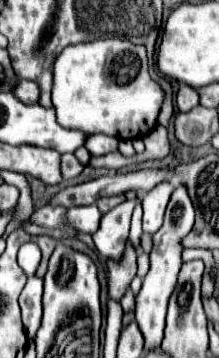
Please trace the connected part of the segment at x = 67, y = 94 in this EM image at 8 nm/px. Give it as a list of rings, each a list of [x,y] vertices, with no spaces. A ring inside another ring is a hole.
[[[100,39],[66,47],[54,61],[52,69],[52,105],[58,123],[66,129],[78,129],[88,135],[104,133],[118,139],[144,137],[156,127],[156,117],[162,105],[164,93],[156,81],[148,75],[148,59],[144,47],[134,47],[126,39]]]

